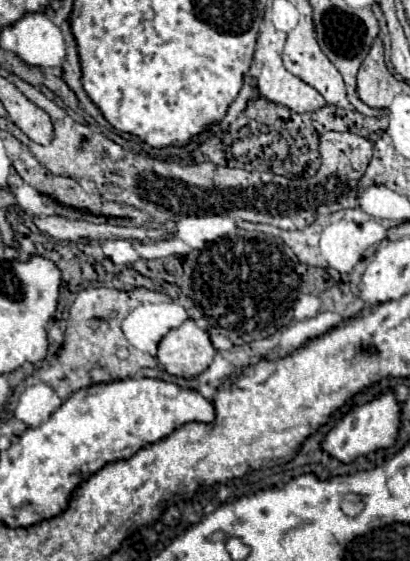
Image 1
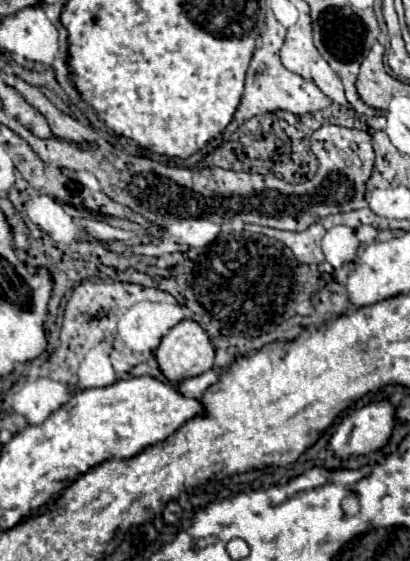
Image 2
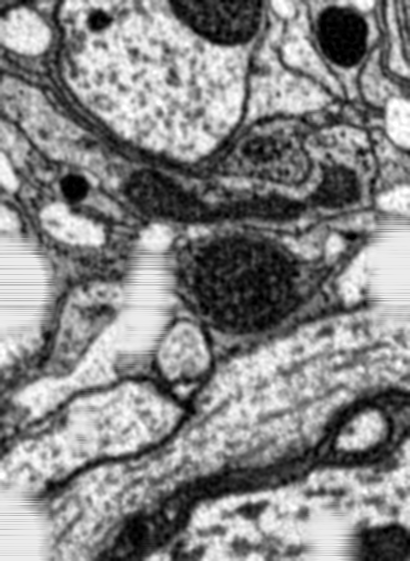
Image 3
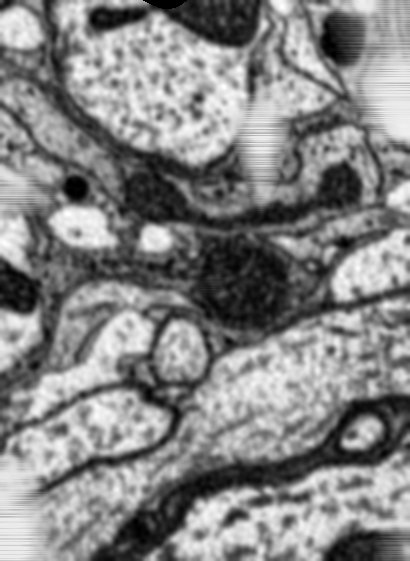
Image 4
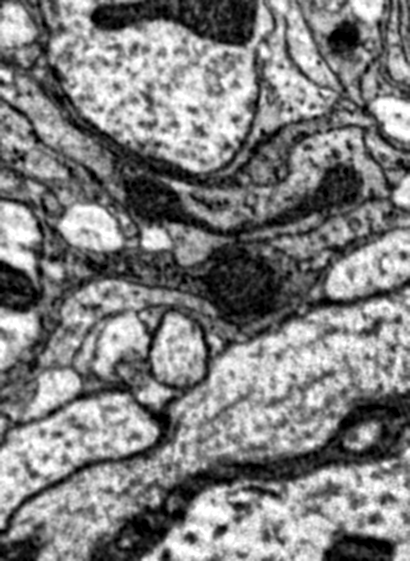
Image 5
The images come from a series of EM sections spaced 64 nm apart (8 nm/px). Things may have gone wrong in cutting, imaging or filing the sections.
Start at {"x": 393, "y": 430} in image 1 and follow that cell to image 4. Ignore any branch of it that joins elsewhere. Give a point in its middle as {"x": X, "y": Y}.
{"x": 363, "y": 432}

